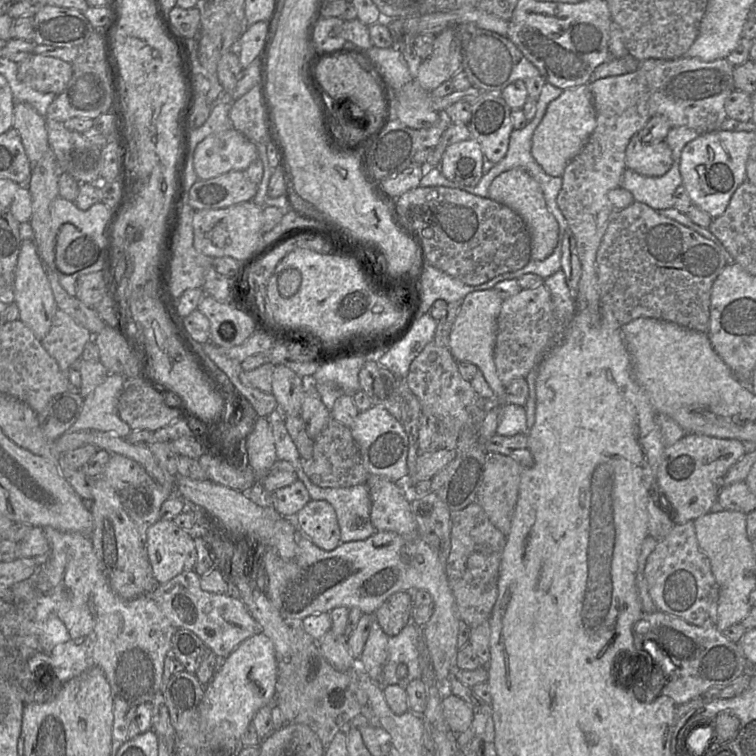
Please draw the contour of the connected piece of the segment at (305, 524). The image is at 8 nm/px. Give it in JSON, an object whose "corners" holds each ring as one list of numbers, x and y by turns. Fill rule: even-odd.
{"corners":[[310,500,296,515,295,517,286,517,292,519,298,531,313,542,317,547,325,551,332,551,341,544,341,533,338,524,337,516,333,506,325,500]]}

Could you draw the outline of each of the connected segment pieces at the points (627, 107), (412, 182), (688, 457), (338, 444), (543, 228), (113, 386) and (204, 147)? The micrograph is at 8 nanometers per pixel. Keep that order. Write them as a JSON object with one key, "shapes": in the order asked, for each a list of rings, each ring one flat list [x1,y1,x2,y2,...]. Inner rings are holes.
{"shapes":[[[639,70,589,82,597,125,581,152,565,168,557,205,576,239,582,265,576,310,599,313,599,287,596,274,596,255,614,208,608,200,610,190,620,187,626,170,625,152,632,137,652,117,648,106,647,83]],[[411,163,396,175,373,186,373,189,389,199,396,199,405,192,419,187,425,172,425,165]],[[687,434,676,444,666,447,657,474,657,493,662,499,660,509,676,524,694,521,706,515,718,502,724,476,745,455,744,443,740,440,696,434],[660,492,671,505,673,516,670,516,665,507,665,501]],[[332,418,313,440,313,455,311,459,307,461,302,460,302,465,311,481,322,488,345,488,365,484,370,475,363,466,358,446,352,437,350,428]],[[514,168,503,172,491,183,488,198,515,211,525,222,531,237,531,259,547,259,557,245,559,226,547,208,539,183,526,171]],[[109,374,106,380,84,399,78,419,64,434,74,433,80,430,99,430,111,432,119,437,126,438,132,430,118,414,118,400,125,380,126,378,120,374]],[[233,127,207,136,197,145,193,160,194,170,199,180,208,180,229,171,245,171,257,157,257,145]]]}

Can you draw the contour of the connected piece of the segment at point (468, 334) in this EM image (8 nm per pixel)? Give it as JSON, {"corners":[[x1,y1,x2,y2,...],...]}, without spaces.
{"corners":[[493,289,468,294,463,300,449,337,449,349,455,360,458,363,474,364,484,376,495,397,501,397,505,389,498,377,494,361,498,317,503,302]]}

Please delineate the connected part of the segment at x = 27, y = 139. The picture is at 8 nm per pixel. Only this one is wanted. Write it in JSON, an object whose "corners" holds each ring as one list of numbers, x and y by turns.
{"corners":[[14,103,13,127,18,131,31,168,50,148,46,122,28,103]]}

